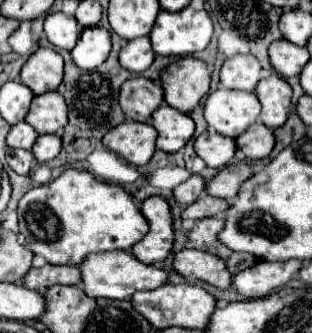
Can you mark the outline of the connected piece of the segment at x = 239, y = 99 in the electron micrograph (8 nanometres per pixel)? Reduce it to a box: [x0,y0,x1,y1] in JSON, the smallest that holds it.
[205,88,261,138]

